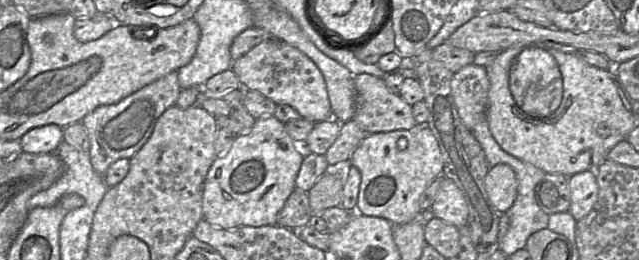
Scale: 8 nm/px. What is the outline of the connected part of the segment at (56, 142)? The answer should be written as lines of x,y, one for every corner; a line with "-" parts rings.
48,124
29,130
19,139
23,152
31,154
56,152
63,141
63,129
58,125

